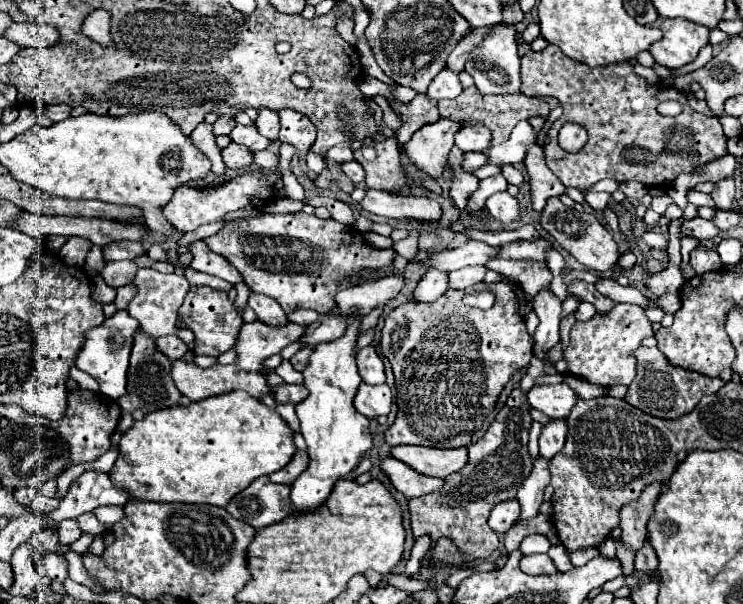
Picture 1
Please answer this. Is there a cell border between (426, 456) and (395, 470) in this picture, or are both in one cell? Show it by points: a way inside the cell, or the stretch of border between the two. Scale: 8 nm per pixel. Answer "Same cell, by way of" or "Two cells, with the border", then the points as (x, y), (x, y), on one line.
Two cells, with the border (388, 454), (392, 458), (401, 461), (401, 463), (408, 465), (408, 468), (414, 469), (417, 473), (420, 473), (421, 475), (427, 477), (443, 478)

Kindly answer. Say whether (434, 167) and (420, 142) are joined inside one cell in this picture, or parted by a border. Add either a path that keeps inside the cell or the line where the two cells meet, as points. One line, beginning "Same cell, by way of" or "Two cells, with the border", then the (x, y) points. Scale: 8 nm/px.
Same cell, by way of (425, 155)

